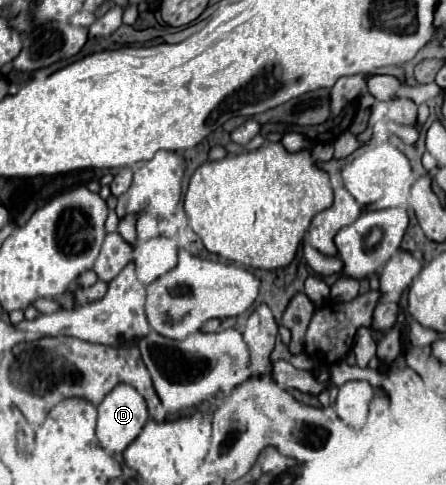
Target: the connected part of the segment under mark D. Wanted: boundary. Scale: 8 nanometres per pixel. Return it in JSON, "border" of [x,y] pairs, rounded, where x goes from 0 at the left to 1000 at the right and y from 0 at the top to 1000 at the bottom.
{"border":[[[289,792],[258,796],[217,837],[217,903],[244,936],[271,936],[334,866],[330,833]]]}

